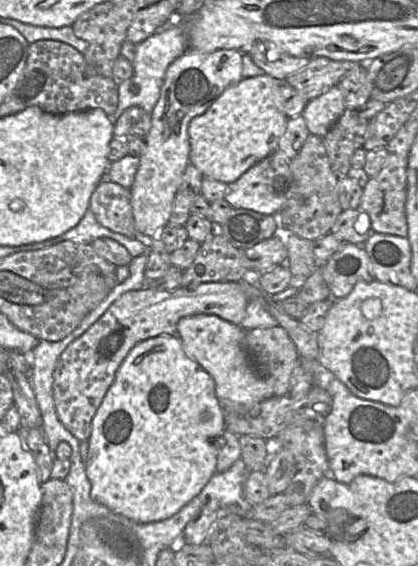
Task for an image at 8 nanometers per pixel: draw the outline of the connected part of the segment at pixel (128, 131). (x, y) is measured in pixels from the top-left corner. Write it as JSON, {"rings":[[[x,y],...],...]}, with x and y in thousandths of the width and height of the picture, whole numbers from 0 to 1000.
{"rings":[[[330,187],[301,191],[278,212],[270,226],[273,242],[301,247],[347,246],[364,221],[361,201]]]}

